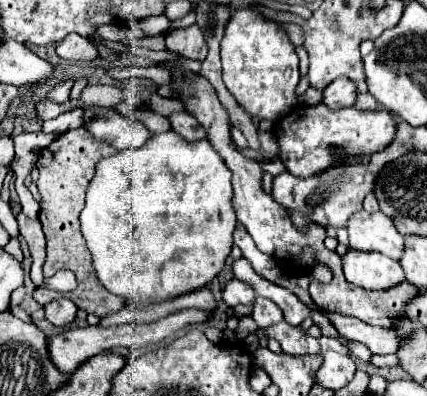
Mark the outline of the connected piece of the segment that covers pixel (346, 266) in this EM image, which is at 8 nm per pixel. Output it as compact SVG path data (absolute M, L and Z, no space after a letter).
M348 248L348 252L342 256L342 270L350 284L372 290L386 290L406 280L402 266L378 252Z

